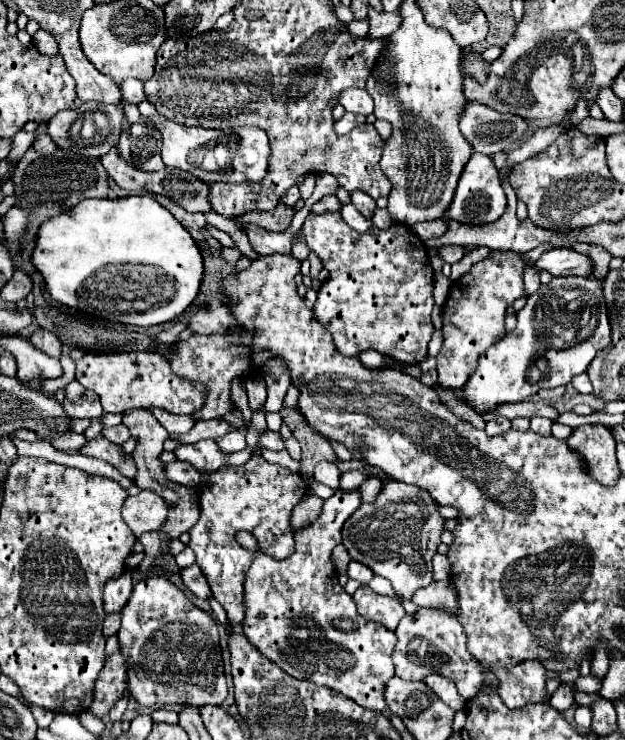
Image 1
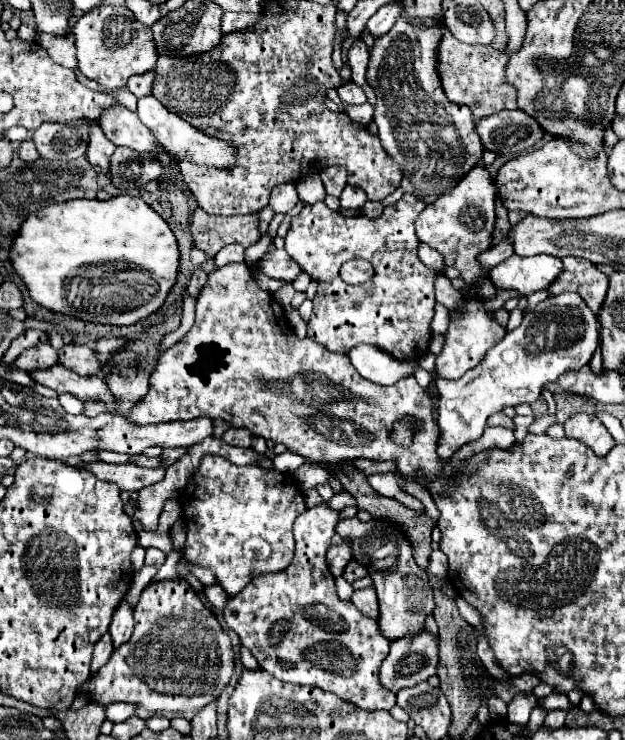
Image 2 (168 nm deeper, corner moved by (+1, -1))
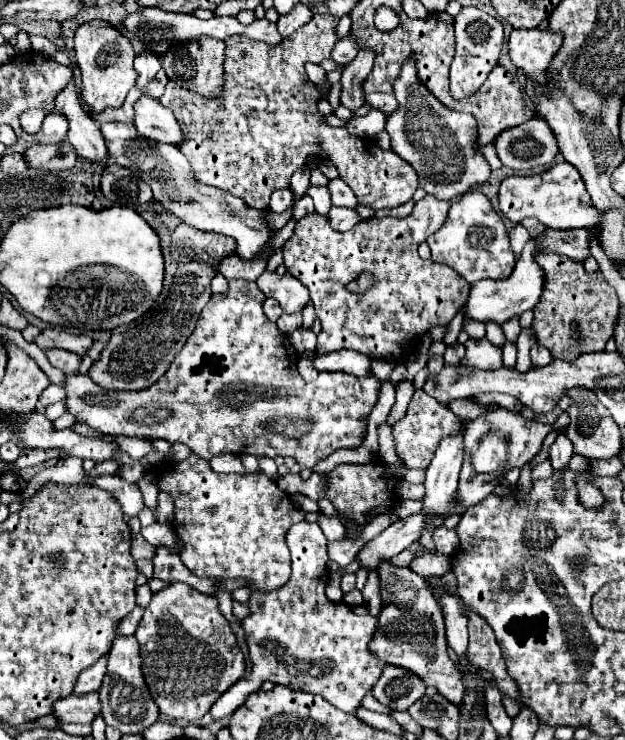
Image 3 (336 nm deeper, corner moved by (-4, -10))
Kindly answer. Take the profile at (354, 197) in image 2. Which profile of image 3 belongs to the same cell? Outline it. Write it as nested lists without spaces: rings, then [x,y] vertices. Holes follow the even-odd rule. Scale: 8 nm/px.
[[[333,179],[329,181],[329,193],[331,193],[331,201],[333,205],[339,207],[349,207],[349,209],[357,209],[359,201],[355,199],[355,193],[351,191],[351,187],[347,183],[343,183],[341,179]]]

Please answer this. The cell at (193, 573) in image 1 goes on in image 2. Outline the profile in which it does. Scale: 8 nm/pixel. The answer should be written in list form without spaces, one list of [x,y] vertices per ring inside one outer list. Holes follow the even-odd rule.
[[[214,584],[214,586],[206,586],[206,598],[208,598],[208,602],[214,606],[214,608],[218,608],[218,610],[222,610],[224,606],[226,606],[226,602],[228,602],[228,592],[220,586],[220,584]]]

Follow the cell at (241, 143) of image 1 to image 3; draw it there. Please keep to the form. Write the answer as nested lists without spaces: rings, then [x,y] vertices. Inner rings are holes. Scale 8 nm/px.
[[[141,95],[135,103],[133,125],[145,139],[159,143],[179,145],[185,137],[175,115],[169,109],[165,109],[157,99],[151,99],[147,95]]]

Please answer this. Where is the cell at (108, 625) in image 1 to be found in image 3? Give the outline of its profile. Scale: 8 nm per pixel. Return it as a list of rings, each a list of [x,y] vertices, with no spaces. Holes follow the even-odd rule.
[[[99,659],[95,665],[91,665],[87,669],[87,673],[81,673],[75,685],[73,693],[89,693],[89,691],[99,691],[101,683],[103,683],[103,675],[107,671],[107,659]]]

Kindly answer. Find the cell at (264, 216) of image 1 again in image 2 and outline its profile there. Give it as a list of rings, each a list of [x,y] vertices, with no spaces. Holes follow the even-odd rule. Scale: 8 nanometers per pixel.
[[[196,208],[190,216],[188,230],[192,234],[192,246],[204,250],[212,258],[222,246],[238,242],[242,246],[252,246],[260,240],[258,216],[212,216],[202,208]]]

